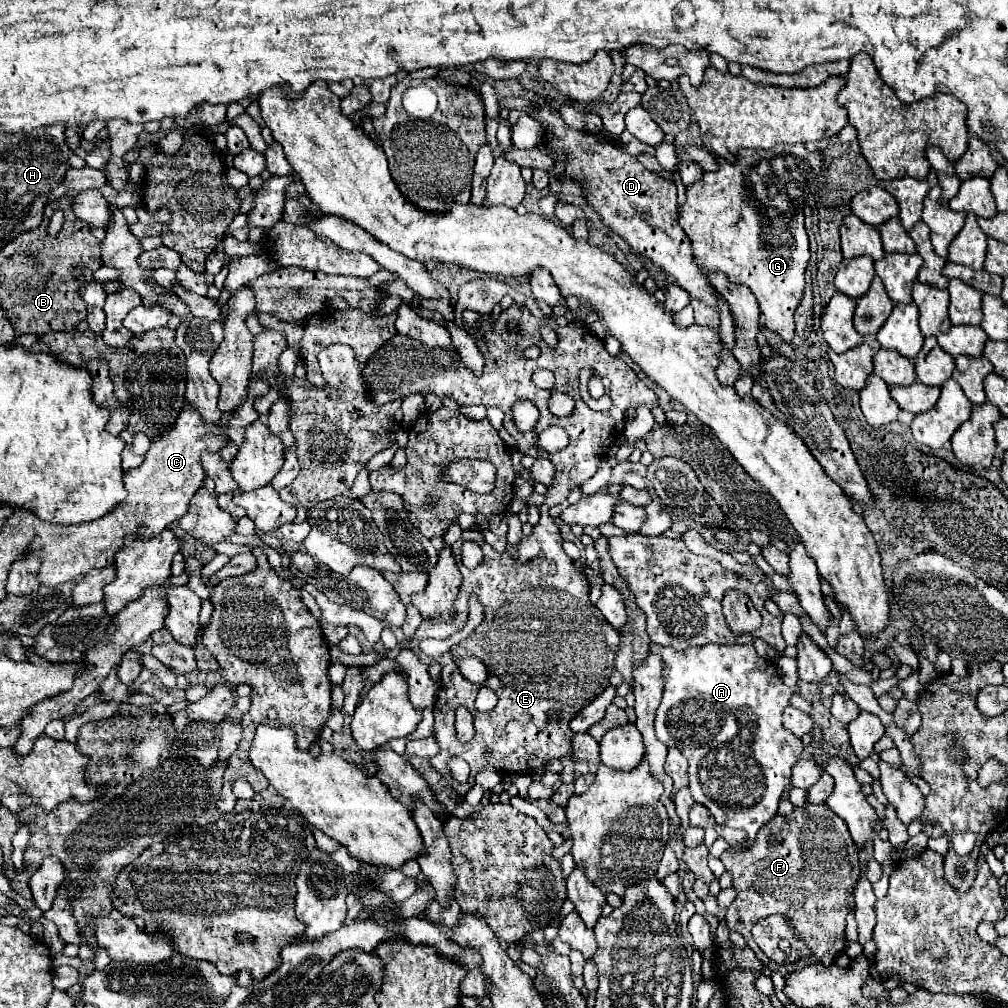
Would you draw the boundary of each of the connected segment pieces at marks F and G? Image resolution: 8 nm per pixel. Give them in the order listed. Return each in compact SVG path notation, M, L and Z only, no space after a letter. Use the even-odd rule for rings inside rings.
M805 800L803 808L793 808L791 816L775 814L755 836L753 844L737 854L723 852L721 862L733 878L737 896L725 914L729 930L737 930L749 938L749 928L769 914L783 914L793 926L795 938L803 940L811 956L793 966L785 966L783 974L809 962L831 966L845 948L845 918L853 912L847 906L847 892L861 874L857 846L849 838L849 830L833 810L825 804ZM823 910L823 922L819 922Z
M777 144L769 150L761 150L761 148L745 148L745 150L739 150L737 152L737 160L735 162L729 162L729 160L721 160L717 158L717 164L719 164L719 170L717 172L703 172L703 178L695 184L689 184L685 188L685 196L687 196L687 202L683 206L679 206L677 210L677 222L679 226L683 228L683 232L687 234L687 238L691 240L691 246L693 246L693 260L695 264L699 266L699 270L703 274L707 272L723 272L733 284L743 284L747 286L757 302L759 302L759 308L761 308L761 316L763 316L763 326L769 328L771 332L775 332L781 340L785 340L787 344L793 340L793 334L795 334L795 324L793 324L793 314L803 298L803 286L805 286L805 268L809 264L809 238L807 238L807 232L805 232L805 226L803 226L803 214L809 210L809 190L811 190L811 182L817 178L817 166L823 166L823 158L819 156L819 152L809 152L803 144ZM765 226L771 226L773 230L773 236L763 236L763 228Z

